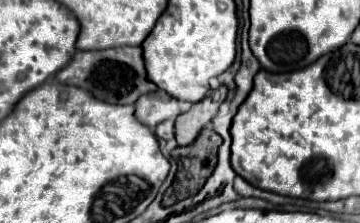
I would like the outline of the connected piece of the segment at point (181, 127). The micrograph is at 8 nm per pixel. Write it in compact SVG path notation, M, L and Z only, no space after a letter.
M213 92L205 100L193 104L185 114L179 114L175 124L175 138L179 146L187 146L197 138L197 134L205 128L205 124L209 124L215 118L221 100L223 96Z

